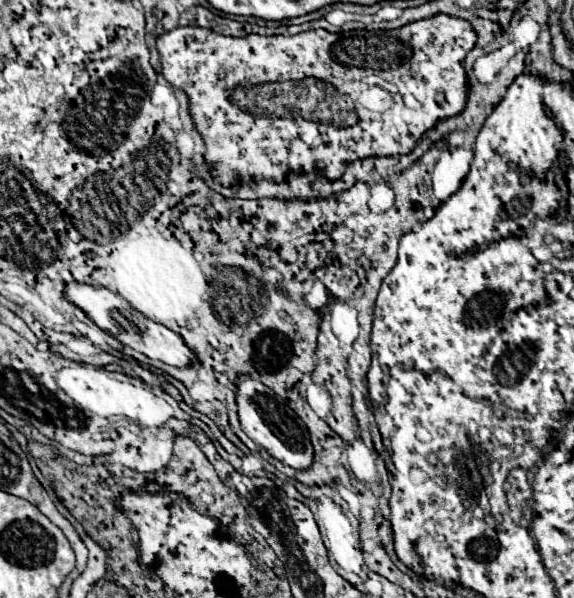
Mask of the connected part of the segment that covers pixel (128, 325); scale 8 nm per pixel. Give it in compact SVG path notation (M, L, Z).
M72 281L72 283L64 285L64 297L72 305L80 307L100 329L104 329L106 333L110 333L122 345L128 345L134 351L140 351L140 353L144 353L150 359L158 359L158 361L164 361L164 363L174 365L174 367L186 367L190 363L194 363L194 359L196 359L194 353L184 345L184 341L182 341L180 335L176 335L174 331L170 331L164 325L154 323L152 319L148 319L140 311L132 309L128 305L128 301L124 301L118 293L114 293L114 291L106 289L106 287Z

